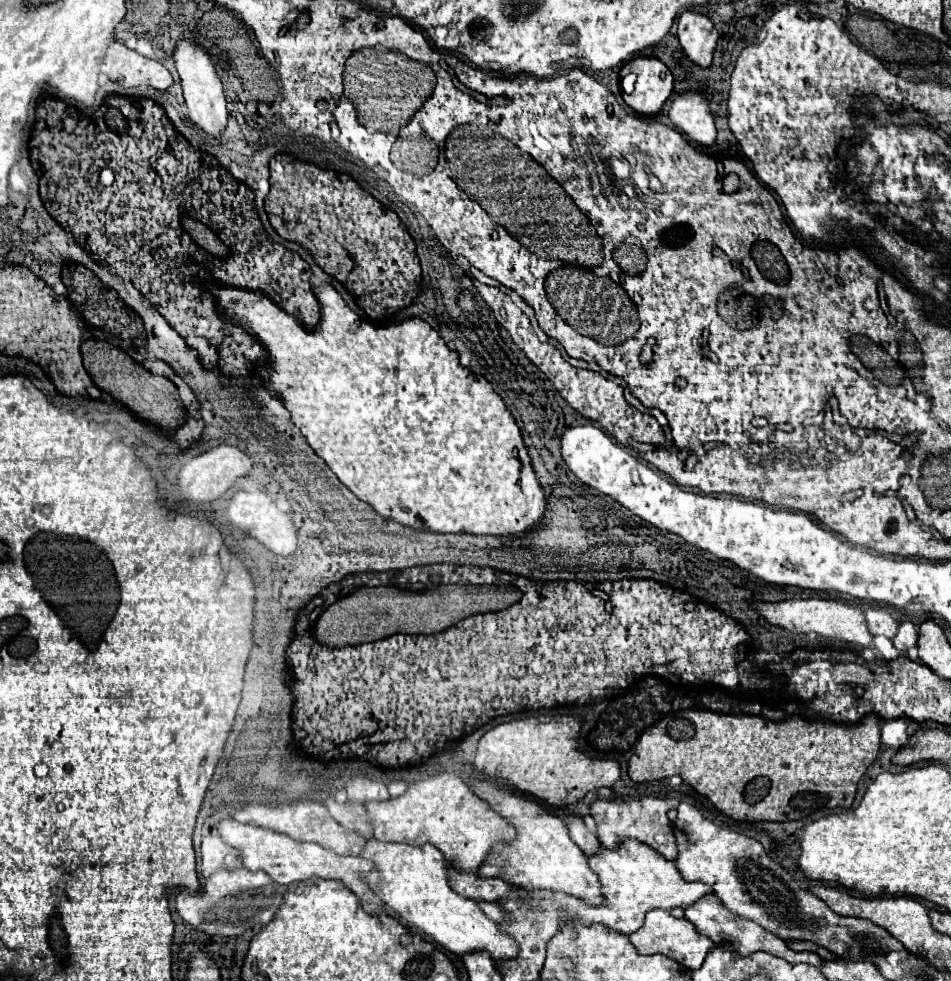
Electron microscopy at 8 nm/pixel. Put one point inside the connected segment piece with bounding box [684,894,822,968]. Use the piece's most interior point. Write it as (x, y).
(709, 916)

